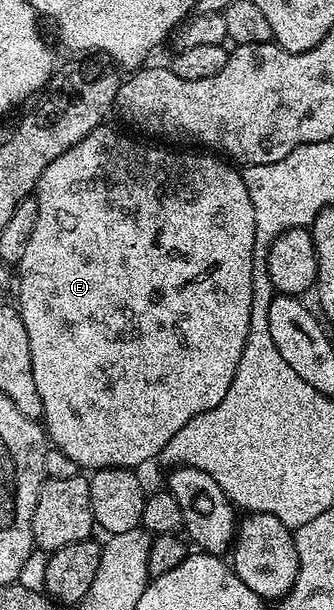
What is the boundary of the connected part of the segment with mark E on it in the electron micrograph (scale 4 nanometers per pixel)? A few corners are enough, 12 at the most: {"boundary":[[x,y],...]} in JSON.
{"boundary":[[94,128],[17,307],[48,441],[139,470],[233,386],[242,171]]}

